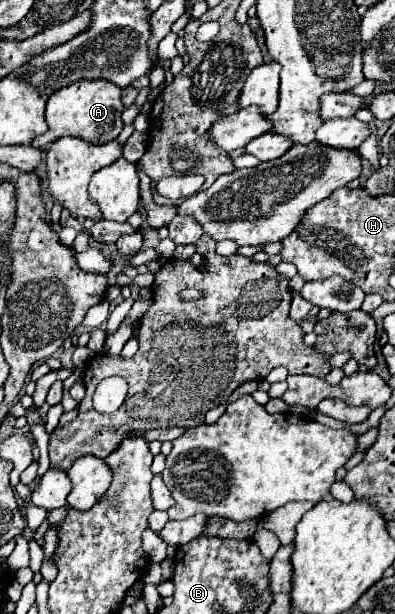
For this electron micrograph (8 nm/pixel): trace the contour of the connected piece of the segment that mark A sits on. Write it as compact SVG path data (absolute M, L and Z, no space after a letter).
M78 81L74 85L58 89L58 93L52 93L46 103L46 123L48 131L34 139L34 147L44 149L48 143L60 139L60 137L80 137L90 143L108 143L116 139L124 127L122 121L122 91L116 89L112 81Z

